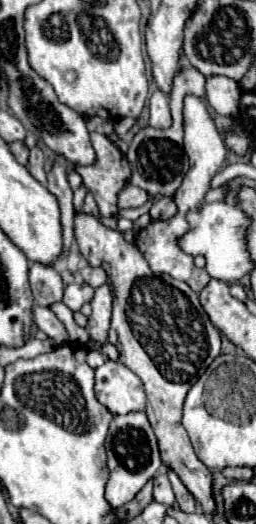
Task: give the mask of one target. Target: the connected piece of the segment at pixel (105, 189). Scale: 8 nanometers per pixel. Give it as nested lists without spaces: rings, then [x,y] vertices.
[[[93,132],[91,144],[97,152],[97,162],[93,166],[75,164],[75,170],[81,174],[87,190],[93,192],[99,214],[103,218],[119,218],[117,196],[129,182],[129,162],[123,152],[103,134]]]

